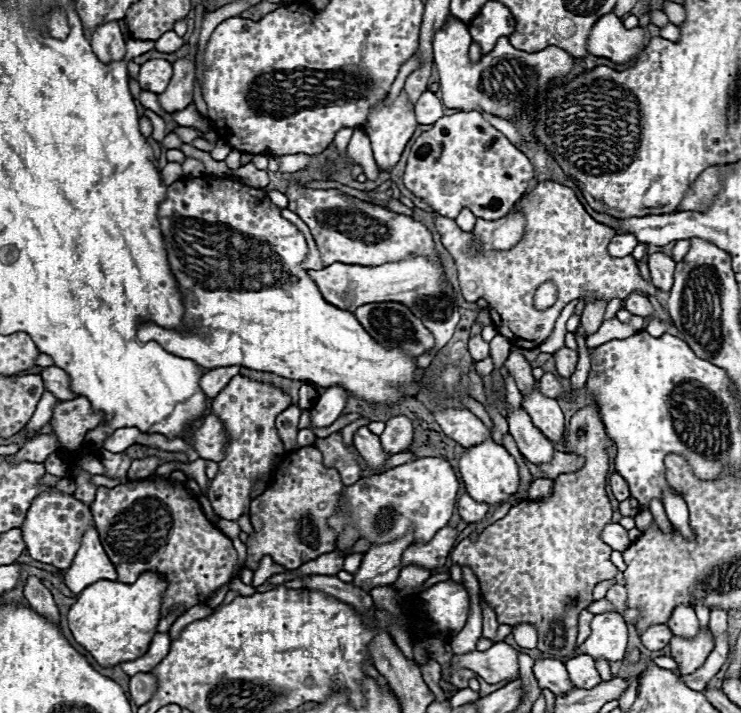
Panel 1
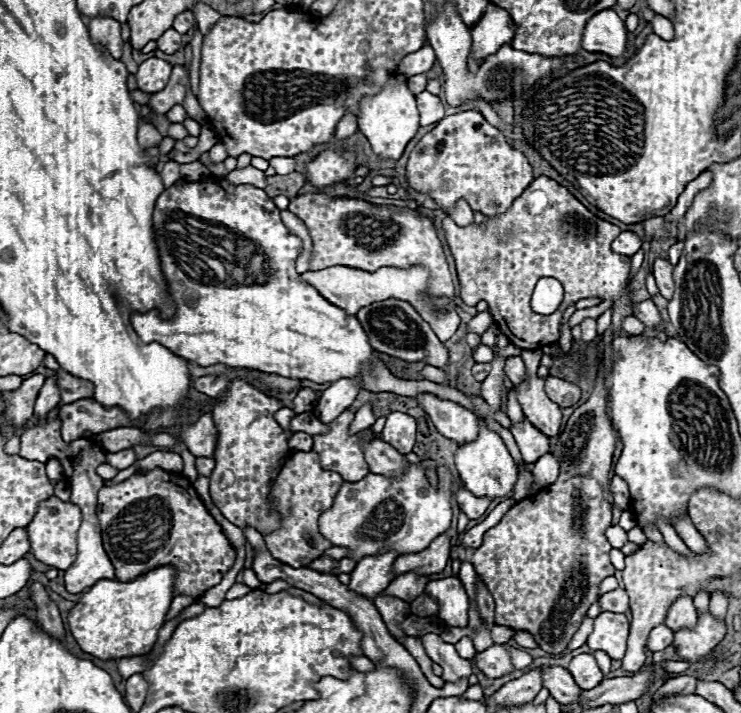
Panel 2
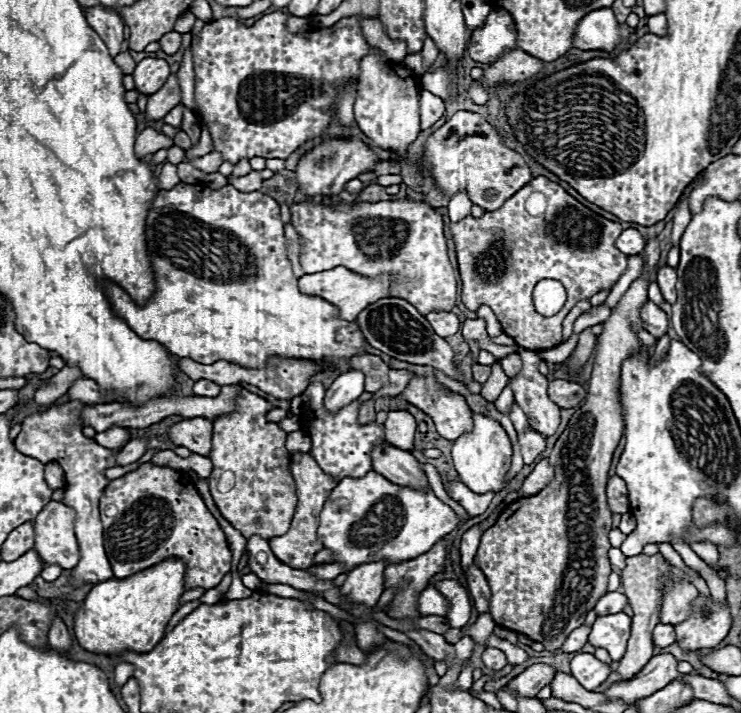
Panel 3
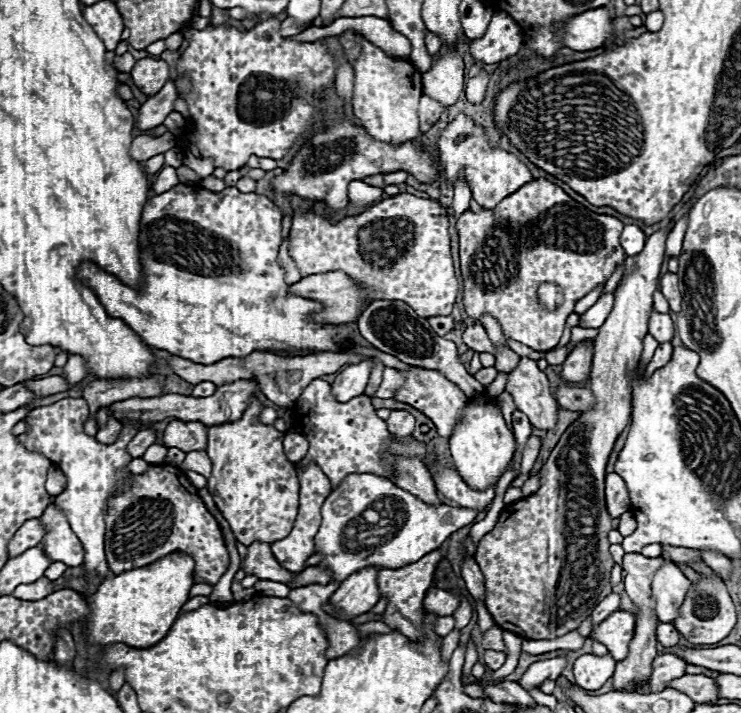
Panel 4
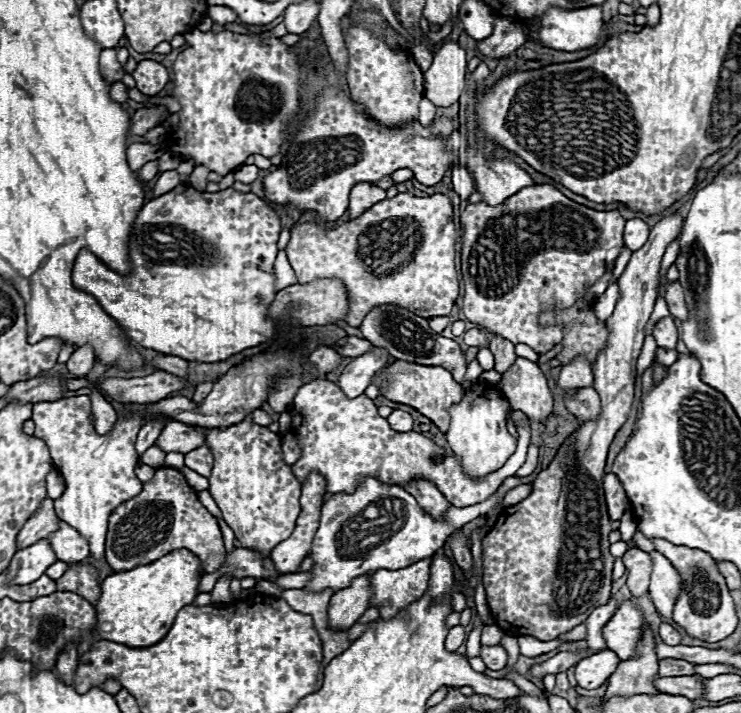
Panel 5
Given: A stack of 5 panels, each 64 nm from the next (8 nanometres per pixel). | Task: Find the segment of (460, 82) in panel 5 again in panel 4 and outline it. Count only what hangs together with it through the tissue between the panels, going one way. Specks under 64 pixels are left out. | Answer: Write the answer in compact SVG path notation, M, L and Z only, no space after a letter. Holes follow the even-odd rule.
M448 50L436 64L422 74L424 94L452 106L464 90L464 62L456 50Z

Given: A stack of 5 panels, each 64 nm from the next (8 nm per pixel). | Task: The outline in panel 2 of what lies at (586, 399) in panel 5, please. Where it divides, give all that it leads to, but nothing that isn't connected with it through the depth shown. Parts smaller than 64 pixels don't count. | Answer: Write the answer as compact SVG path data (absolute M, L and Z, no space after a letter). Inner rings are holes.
M554 376L544 378L544 390L562 408L572 406L572 404L576 404L580 400L580 388L576 384L564 382L564 380L554 378Z

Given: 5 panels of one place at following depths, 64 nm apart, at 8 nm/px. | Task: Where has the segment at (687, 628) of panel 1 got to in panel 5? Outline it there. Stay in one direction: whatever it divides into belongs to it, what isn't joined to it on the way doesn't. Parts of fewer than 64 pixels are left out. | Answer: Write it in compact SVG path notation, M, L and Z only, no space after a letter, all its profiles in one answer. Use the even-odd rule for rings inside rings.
M652 552L650 556L654 562L654 570L650 578L650 598L660 616L672 618L674 604L682 594L682 586L684 586L682 576L660 552Z

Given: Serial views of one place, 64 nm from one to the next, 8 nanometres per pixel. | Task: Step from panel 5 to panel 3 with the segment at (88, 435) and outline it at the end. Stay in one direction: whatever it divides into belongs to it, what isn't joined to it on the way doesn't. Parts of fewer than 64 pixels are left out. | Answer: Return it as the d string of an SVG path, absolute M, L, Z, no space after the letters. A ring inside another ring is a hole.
M74 400L74 402L64 402L60 406L54 404L44 412L30 414L22 420L22 432L16 438L16 450L22 452L24 456L30 456L42 462L54 460L64 468L66 492L62 502L76 510L76 538L80 546L80 562L74 566L74 576L70 572L70 582L76 588L84 584L98 584L114 576L112 566L104 552L104 544L102 544L102 522L98 512L98 500L110 482L108 478L104 478L102 470L116 466L118 450L108 450L104 446L98 446L92 438L86 438L82 434L80 426L74 426L78 422L78 412L82 406L84 406L82 402Z

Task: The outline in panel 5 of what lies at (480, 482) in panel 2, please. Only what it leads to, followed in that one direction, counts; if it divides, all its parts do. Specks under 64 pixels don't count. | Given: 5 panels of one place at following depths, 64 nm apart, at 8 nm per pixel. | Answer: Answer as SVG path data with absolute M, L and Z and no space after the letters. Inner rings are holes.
M480 382L472 386L472 390L466 392L462 402L452 406L450 410L452 422L446 434L448 444L452 452L460 458L462 470L474 480L482 480L484 476L502 468L504 462L516 450L516 440L506 428L506 410L508 402L502 396L502 392L496 390L494 384L480 384Z

